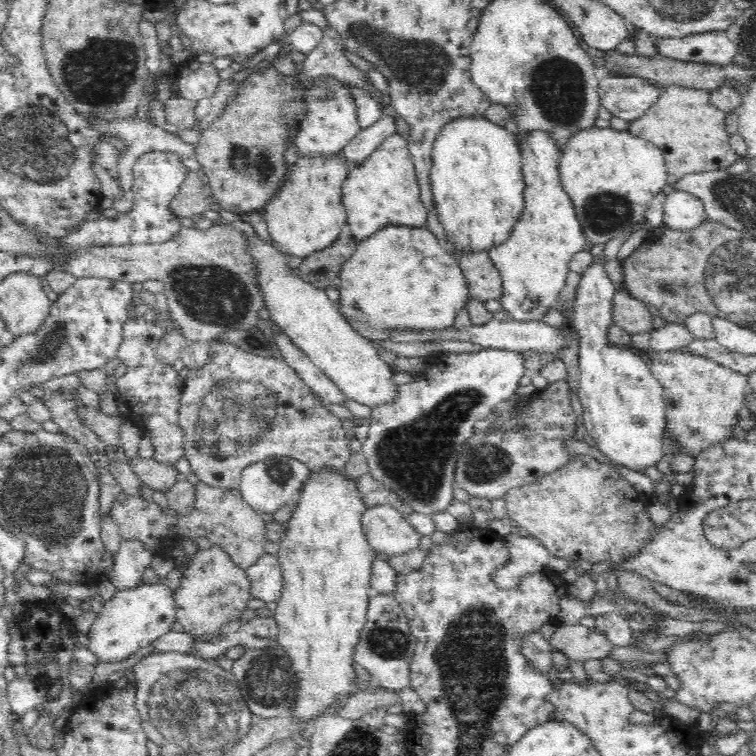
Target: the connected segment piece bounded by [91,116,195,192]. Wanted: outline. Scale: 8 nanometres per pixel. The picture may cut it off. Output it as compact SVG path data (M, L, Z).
M136 116L116 123L98 122L96 119L91 121L91 124L94 128L100 128L102 132L117 132L118 136L129 140L129 144L132 144L116 166L120 184L129 192L135 183L133 176L135 162L143 156L144 152L156 151L165 154L175 152L179 156L195 152L195 144L181 140L176 134L166 133L163 127L152 127Z

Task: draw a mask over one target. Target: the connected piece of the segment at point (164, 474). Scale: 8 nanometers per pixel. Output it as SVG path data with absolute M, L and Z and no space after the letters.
M136 455L130 458L132 470L139 476L142 484L150 486L153 490L168 492L176 480L174 466L162 464L155 457L142 458Z

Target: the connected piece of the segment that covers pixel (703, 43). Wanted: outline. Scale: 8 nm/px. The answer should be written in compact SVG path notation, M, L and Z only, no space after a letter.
M722 30L682 38L652 38L652 42L658 55L684 62L726 66L739 53L736 43Z

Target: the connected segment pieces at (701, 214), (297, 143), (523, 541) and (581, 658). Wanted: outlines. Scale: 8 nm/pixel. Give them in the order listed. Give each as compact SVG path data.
M674 189L664 203L663 225L671 230L690 231L709 219L705 203L685 190Z
M334 77L317 82L317 87L308 96L309 116L304 127L297 132L293 142L296 155L300 159L332 159L342 154L342 149L361 129L356 116L356 105L349 90Z
M516 532L506 535L503 539L509 547L513 562L497 572L497 584L510 588L510 584L516 584L518 576L522 576L525 571L547 568L551 552L540 539L531 535L524 537Z
M560 624L549 641L554 653L562 653L569 662L584 662L591 658L603 660L613 648L598 628Z

